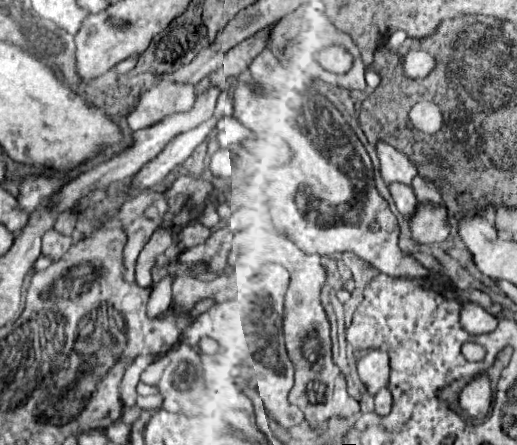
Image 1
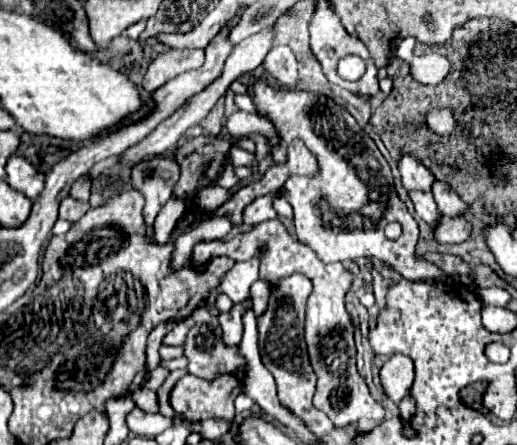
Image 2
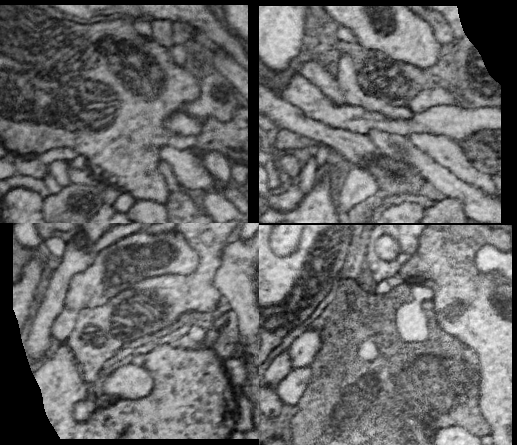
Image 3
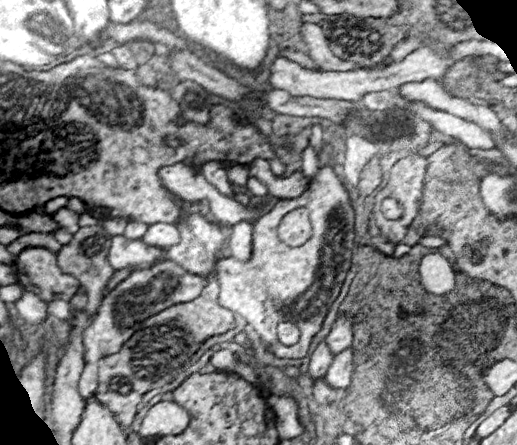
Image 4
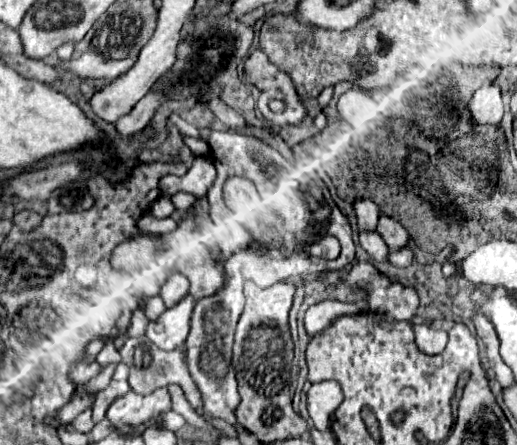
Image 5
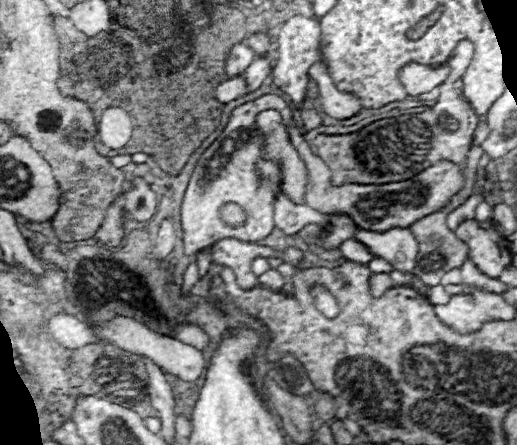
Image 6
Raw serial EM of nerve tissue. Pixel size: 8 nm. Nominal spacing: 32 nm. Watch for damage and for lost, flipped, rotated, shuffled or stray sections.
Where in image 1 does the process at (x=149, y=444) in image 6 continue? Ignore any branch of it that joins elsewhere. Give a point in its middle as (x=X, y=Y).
(x=109, y=38)

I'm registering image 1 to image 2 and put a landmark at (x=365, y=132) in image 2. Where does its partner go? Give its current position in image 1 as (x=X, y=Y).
(x=349, y=126)

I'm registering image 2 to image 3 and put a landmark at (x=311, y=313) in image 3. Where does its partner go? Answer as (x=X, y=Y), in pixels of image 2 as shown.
(x=386, y=162)

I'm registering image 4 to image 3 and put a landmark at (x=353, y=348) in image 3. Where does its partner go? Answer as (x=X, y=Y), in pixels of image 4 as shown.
(x=388, y=315)

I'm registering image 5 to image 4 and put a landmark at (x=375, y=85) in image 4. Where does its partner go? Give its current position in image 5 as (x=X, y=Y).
(x=169, y=44)

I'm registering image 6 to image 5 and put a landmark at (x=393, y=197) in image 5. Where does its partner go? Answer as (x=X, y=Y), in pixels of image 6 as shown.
(x=203, y=73)

